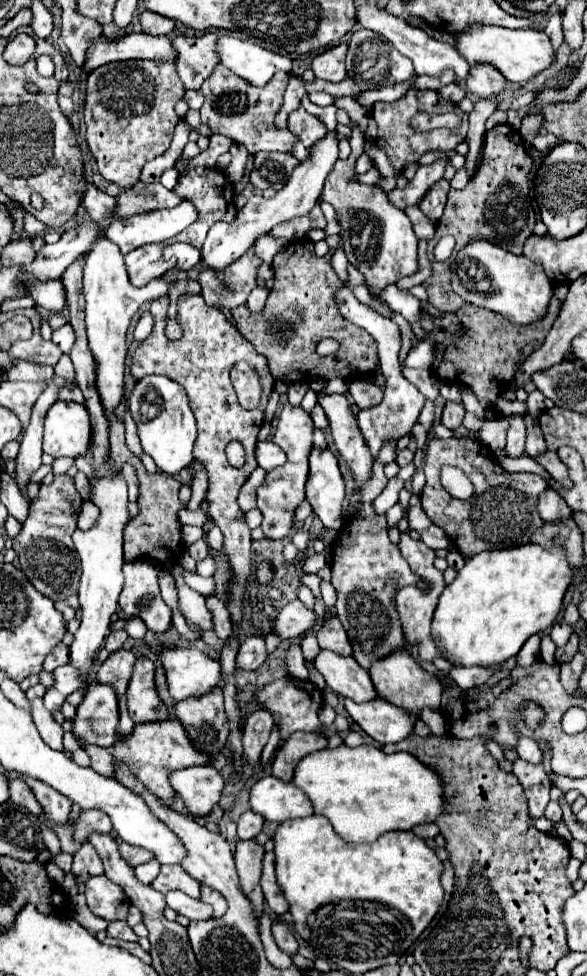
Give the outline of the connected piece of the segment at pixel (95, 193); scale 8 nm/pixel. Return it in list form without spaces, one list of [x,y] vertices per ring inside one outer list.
[[[80,176],[80,180],[84,180],[84,192],[80,196],[80,206],[90,214],[92,220],[100,222],[102,218],[106,218],[112,208],[114,208],[114,198],[100,192],[92,182],[88,182],[84,176]]]

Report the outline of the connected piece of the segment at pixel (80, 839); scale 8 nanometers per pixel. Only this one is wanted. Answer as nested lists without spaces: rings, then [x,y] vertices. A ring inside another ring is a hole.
[[[82,810],[78,818],[72,820],[72,826],[74,826],[74,842],[78,844],[88,842],[88,836],[92,832],[106,834],[112,830],[110,818],[106,818],[106,814],[102,814],[100,810]]]

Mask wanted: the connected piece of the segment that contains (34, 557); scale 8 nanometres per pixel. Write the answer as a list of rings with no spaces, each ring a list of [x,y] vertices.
[[[54,476],[52,484],[40,484],[38,498],[30,504],[30,514],[22,524],[20,534],[14,538],[14,550],[20,560],[22,572],[34,584],[38,592],[58,602],[64,600],[72,608],[78,610],[78,582],[80,582],[80,566],[78,552],[72,544],[72,532],[76,530],[76,518],[72,516],[74,508],[80,508],[82,498],[74,490],[74,482],[70,476]]]

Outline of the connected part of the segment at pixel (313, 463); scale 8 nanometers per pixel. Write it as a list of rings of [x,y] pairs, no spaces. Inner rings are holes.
[[[314,446],[310,452],[310,474],[306,482],[306,500],[326,528],[342,528],[344,480],[338,460],[330,448]]]

